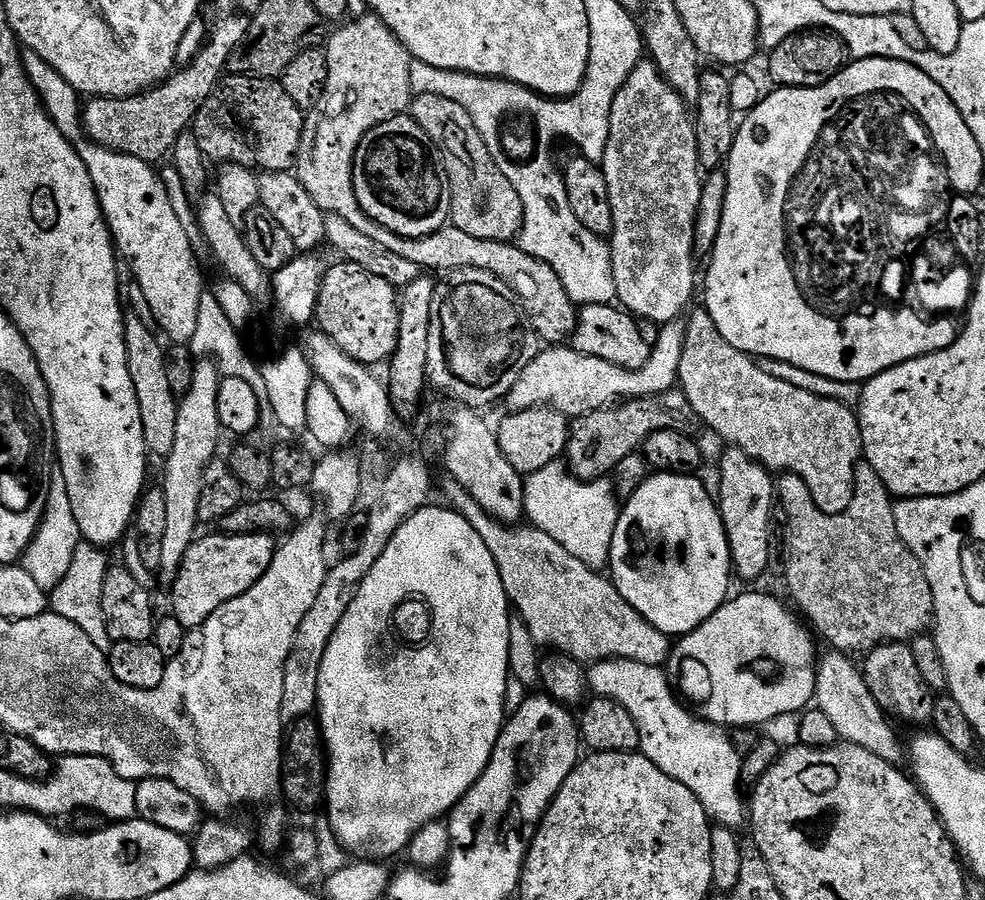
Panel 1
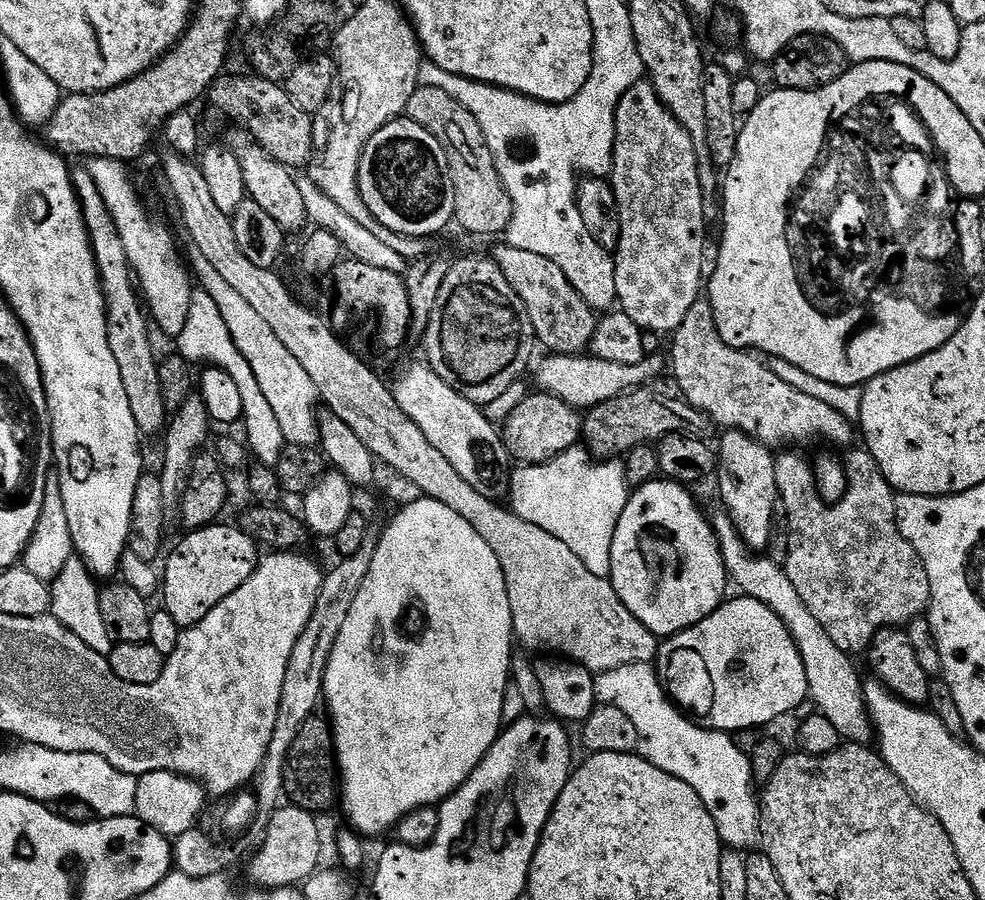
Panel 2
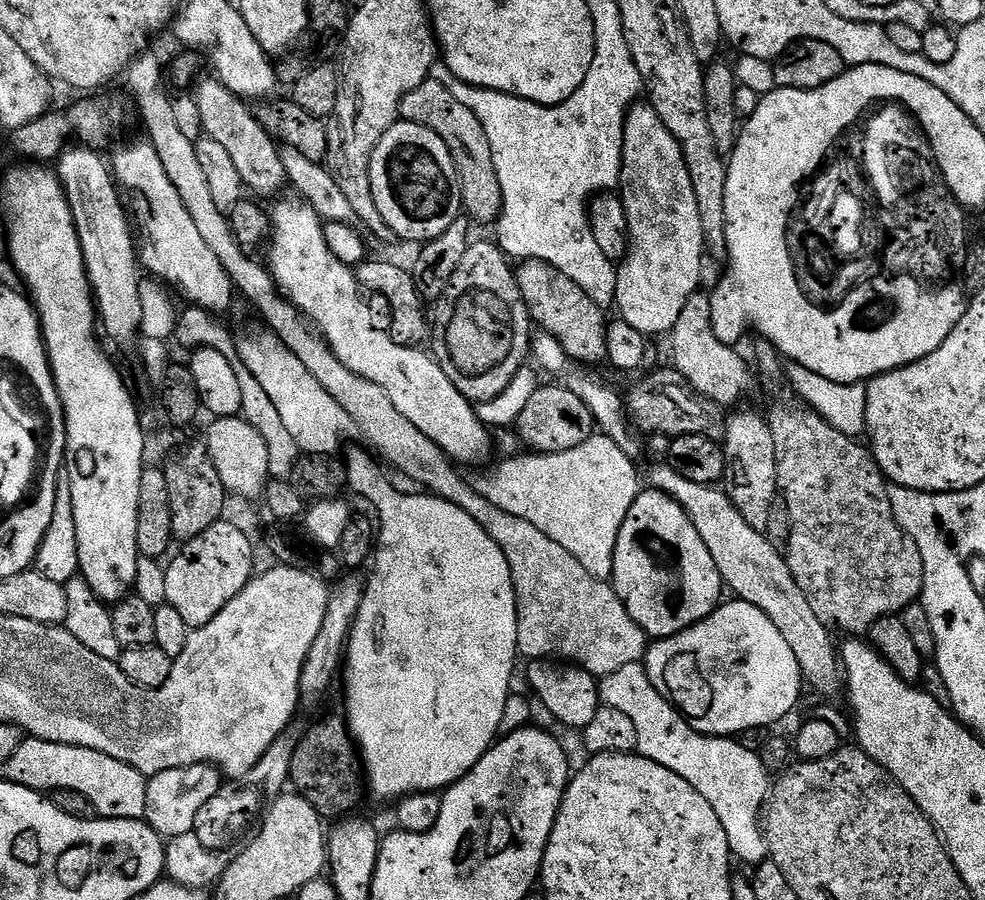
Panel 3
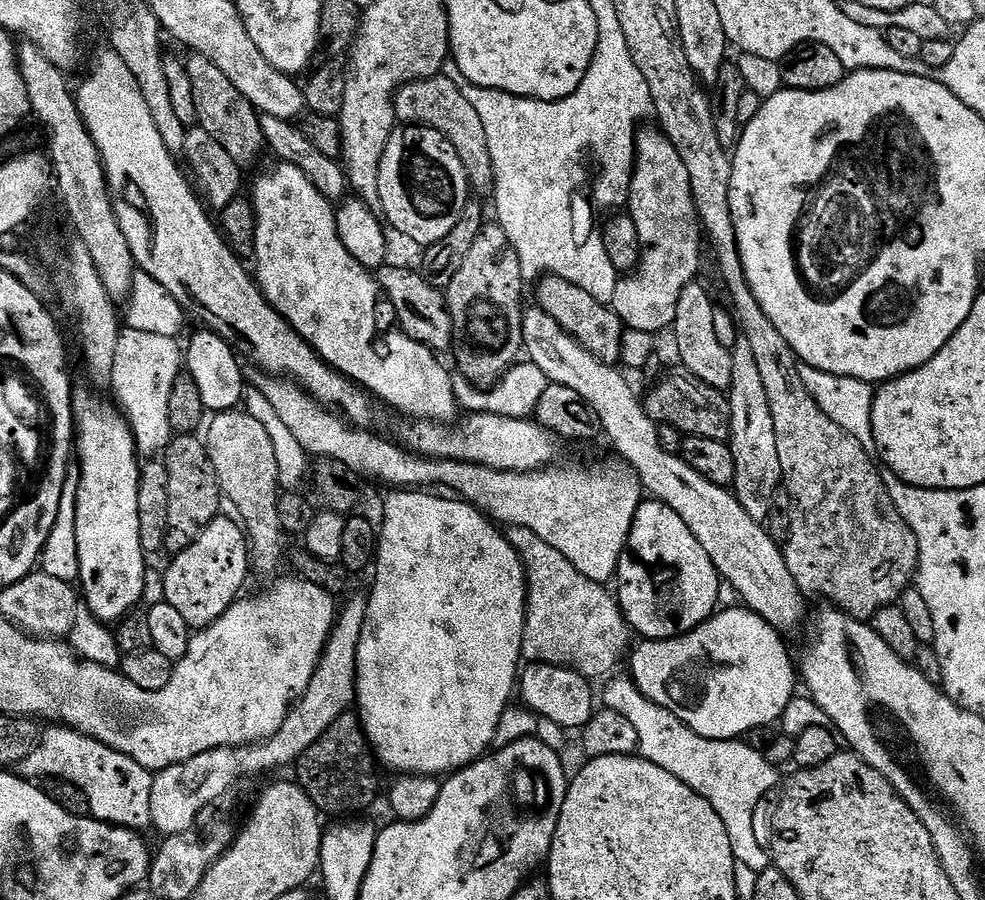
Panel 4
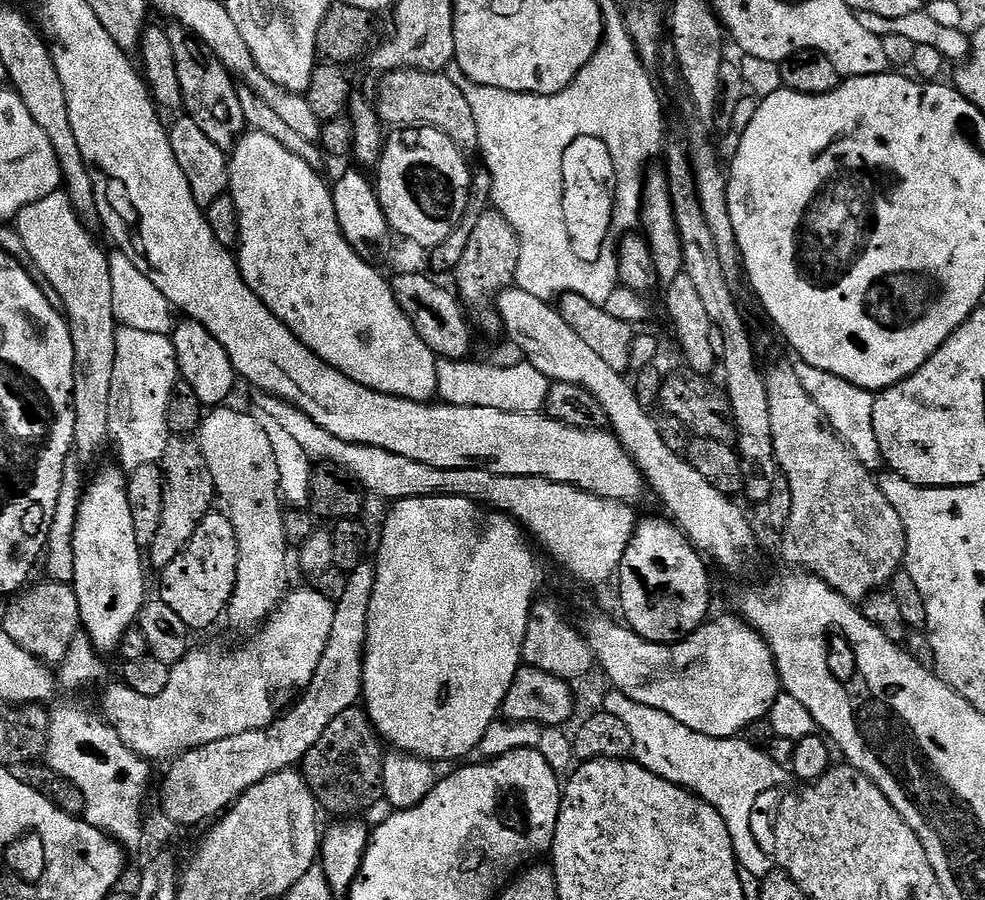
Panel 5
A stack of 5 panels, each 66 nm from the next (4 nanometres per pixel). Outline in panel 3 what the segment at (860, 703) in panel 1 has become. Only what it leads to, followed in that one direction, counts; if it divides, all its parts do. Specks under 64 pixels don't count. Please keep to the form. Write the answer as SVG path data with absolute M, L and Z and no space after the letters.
M653 463L652 473L646 476L653 489L665 492L674 502L686 510L690 522L694 522L694 530L702 534L702 542L706 542L706 550L710 550L710 558L714 558L714 566L718 566L718 574L724 579L727 591L737 600L750 602L750 606L758 606L778 631L790 650L800 663L801 677L816 692L825 692L832 696L842 688L842 664L838 659L838 644L832 641L833 633L814 614L810 602L806 602L806 594L798 590L798 582L794 582L794 574L790 574L787 559L771 544L765 533L758 532L738 514L734 502L719 487L690 482L690 478L682 478L671 463Z

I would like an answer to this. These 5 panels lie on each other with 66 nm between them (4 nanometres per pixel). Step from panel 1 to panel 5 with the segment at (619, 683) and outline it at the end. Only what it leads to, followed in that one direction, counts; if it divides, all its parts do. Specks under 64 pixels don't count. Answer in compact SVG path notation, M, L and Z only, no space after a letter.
M608 690L605 694L602 708L603 711L614 714L614 718L622 718L622 722L626 722L632 739L635 763L658 774L658 778L696 793L700 799L714 806L718 814L722 814L722 818L728 823L730 838L736 851L736 862L743 873L761 880L773 871L774 862L769 851L767 854L752 833L752 814L756 808L756 799L788 778L783 765L770 759L767 751L748 745L743 738L715 740L706 734L698 734L690 730L690 726L674 722L670 714L662 714L662 710L642 706L615 690Z

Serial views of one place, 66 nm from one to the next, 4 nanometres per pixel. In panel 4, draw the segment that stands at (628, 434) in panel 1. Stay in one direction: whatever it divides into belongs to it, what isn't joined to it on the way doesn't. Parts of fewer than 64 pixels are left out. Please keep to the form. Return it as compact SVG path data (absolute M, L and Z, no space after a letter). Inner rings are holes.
M677 370L673 376L664 374L651 385L648 397L642 403L646 414L656 425L669 424L683 433L685 437L701 436L727 441L732 435L730 418L732 411L728 405L728 397L721 389L706 386L694 374ZM653 387L653 388L652 388Z

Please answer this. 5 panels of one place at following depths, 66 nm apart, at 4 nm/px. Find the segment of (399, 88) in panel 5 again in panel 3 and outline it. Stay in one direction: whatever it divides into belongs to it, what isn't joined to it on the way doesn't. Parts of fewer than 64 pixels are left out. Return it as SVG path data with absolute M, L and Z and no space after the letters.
M429 79L418 90L410 90L400 103L400 119L434 130L446 142L450 154L456 163L460 179L460 203L469 220L477 225L499 221L500 212L504 208L502 186L498 182L498 174L494 170L494 158L490 154L490 142L486 138L486 130L482 130L482 122L475 117L472 110L462 106L446 86L437 80Z

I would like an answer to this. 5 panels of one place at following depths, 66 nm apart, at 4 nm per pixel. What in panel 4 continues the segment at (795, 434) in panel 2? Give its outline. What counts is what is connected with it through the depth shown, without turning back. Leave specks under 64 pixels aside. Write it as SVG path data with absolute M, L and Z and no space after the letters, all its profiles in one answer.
M694 282L686 286L678 298L678 310L670 332L676 335L676 352L684 363L681 364L683 371L694 374L694 378L706 382L706 386L727 390L732 373L732 354L722 346L722 342L718 342L718 334L714 334L714 314L717 311L717 305L712 305L711 294L700 282Z

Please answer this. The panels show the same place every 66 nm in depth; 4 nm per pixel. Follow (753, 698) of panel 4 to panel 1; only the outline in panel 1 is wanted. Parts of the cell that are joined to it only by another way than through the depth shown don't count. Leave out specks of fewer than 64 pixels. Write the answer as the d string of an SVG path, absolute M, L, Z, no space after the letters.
M748 592L737 600L729 599L705 624L675 641L666 671L669 677L674 678L675 687L685 701L708 704L706 719L711 724L759 726L767 720L788 716L791 712L803 713L813 703L818 667L818 651L812 645L813 633L796 621L797 613L785 604L764 592Z

